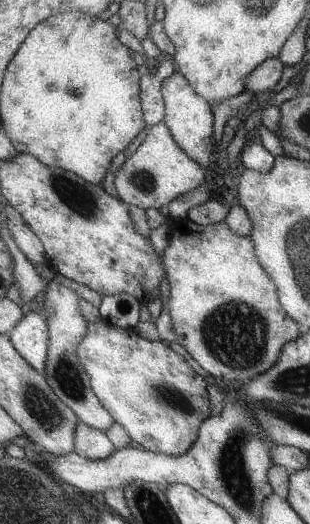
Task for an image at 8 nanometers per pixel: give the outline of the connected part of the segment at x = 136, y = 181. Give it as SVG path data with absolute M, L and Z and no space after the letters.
M163 121L151 126L143 143L125 159L121 169L115 173L114 185L117 195L129 205L144 210L168 206L176 197L204 184L204 169L193 161L178 144L169 126Z

